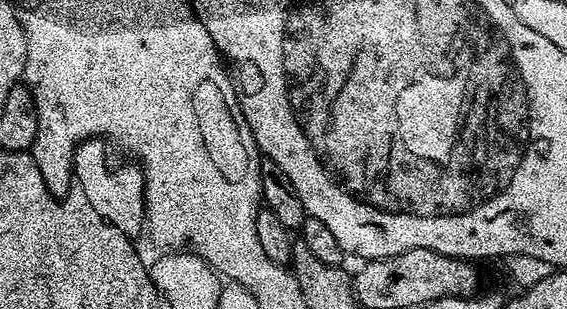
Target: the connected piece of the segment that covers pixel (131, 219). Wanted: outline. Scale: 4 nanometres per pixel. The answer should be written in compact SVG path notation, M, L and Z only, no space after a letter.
M99 138L82 141L73 152L72 177L97 214L125 235L135 236L144 227L145 178L135 164L110 168L105 148L106 143Z

